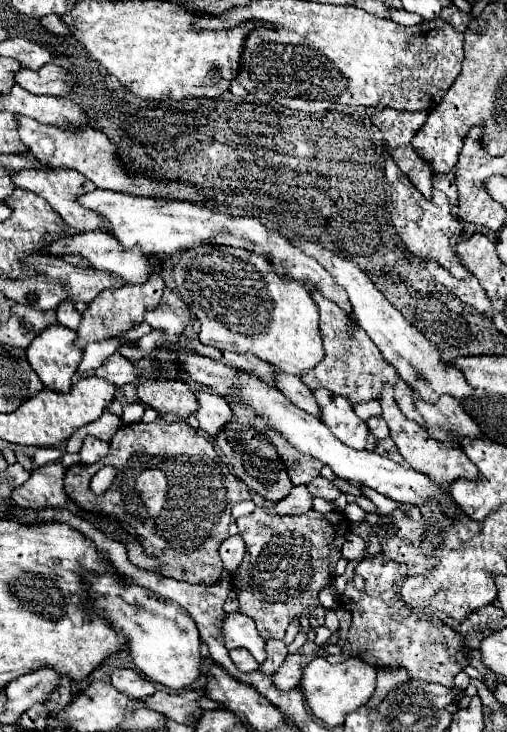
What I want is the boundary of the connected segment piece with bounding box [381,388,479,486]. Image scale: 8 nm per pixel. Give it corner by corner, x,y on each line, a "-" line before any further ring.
385,388
385,390
383,390
381,408
383,408
383,418
385,418
387,426
389,426
391,438
393,438
393,442
395,442
399,454
405,458
405,462
407,462
411,468
415,468
415,470
427,474
431,480
435,480
435,482
439,482
439,484
443,484
443,486
449,486
451,482
455,482
455,480
459,480
459,478
467,478
467,480
477,480
477,478
479,478
477,466
465,456
465,452
461,452
461,448
447,448
447,446
443,446
441,442
431,440
425,428
421,428
417,422
405,418
405,416
401,414
401,410
397,408
397,404
395,404
395,400
393,400
393,390
391,390
391,388

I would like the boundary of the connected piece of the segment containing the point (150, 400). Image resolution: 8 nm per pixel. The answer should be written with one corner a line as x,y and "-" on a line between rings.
145,380
137,386
137,394
143,404
163,414
175,414
187,418
197,412
199,402
187,382
183,380

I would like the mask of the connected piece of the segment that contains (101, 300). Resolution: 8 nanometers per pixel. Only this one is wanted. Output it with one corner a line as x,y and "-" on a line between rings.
155,266
151,278
141,284
141,286
123,286
119,290
107,290
107,294
99,294
91,306
87,306
81,326
77,330
79,334
79,348
85,348
91,342
101,342
107,338
117,338
125,334
127,330
139,326
143,322
143,314
147,310
153,310
159,306
159,300
163,296
163,278
161,278
161,268

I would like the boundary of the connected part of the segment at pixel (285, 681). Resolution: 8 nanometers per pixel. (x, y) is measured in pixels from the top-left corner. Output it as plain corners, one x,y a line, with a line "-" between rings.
309,632
307,636
309,636
309,638
307,638
303,650
295,652
295,654
289,654
289,656
285,658
283,666
273,674
271,680
273,680
273,686
275,686
277,690
287,692
287,690
291,690
291,688
297,688
299,678
301,678
307,662
309,662
311,658
315,658
315,656
327,656
325,650
313,642
313,632

